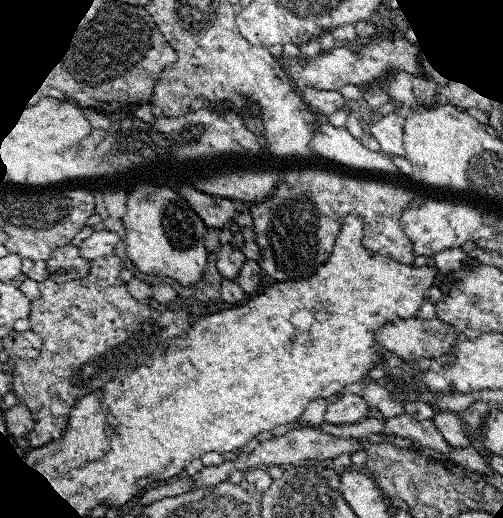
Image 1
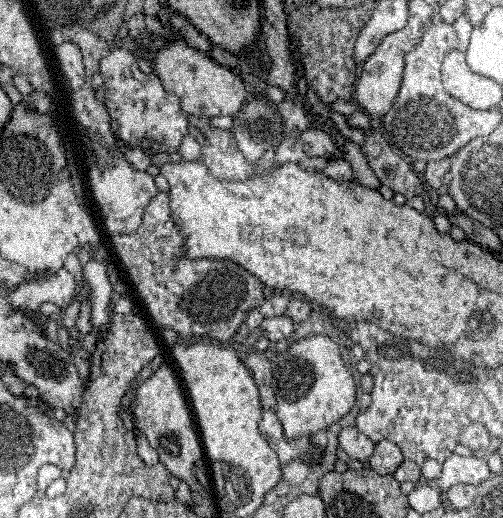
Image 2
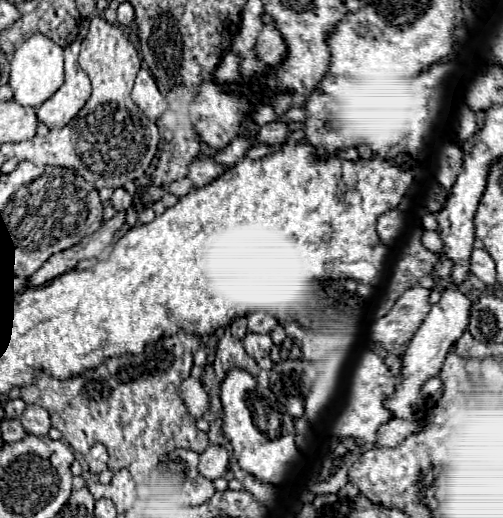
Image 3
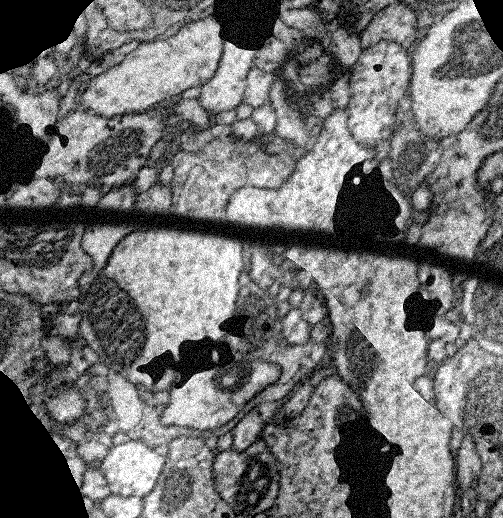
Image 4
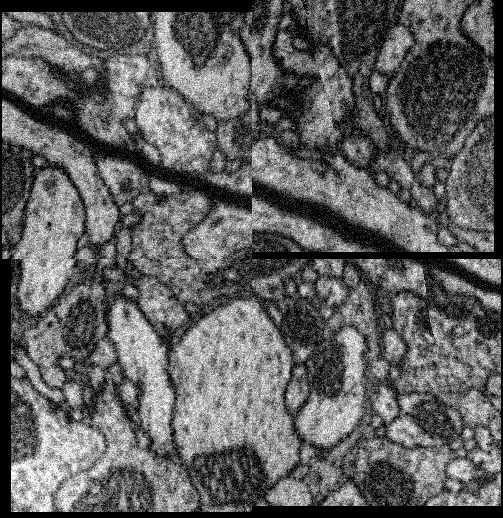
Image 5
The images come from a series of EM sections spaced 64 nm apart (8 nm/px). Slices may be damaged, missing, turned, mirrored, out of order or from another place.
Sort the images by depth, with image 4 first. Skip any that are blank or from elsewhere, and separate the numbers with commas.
4, 5, 3, 1, 2

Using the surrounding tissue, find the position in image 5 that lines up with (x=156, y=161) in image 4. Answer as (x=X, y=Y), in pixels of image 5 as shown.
(x=119, y=285)

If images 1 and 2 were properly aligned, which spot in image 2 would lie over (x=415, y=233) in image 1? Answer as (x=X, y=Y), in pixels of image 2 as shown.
(x=137, y=204)

